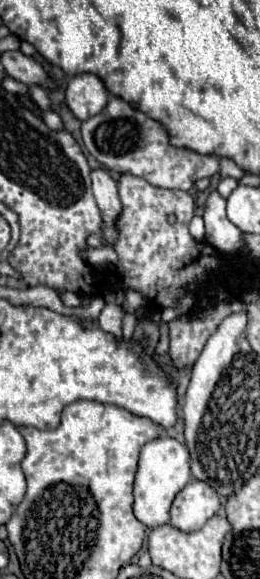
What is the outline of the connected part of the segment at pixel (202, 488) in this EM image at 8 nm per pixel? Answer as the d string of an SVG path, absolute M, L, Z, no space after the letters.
M192 479L174 499L170 509L170 523L192 533L200 529L220 509L220 495L206 481Z

